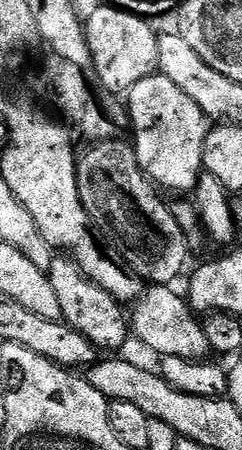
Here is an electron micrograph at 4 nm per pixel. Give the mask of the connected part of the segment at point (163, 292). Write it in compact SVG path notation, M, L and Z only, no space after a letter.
M152 285L145 290L139 299L135 300L130 307L130 331L133 336L136 335L152 351L157 351L157 356L163 357L186 357L187 359L203 359L209 354L206 333L204 332L203 322L198 318L197 312L189 307L183 294L180 295L168 285Z

